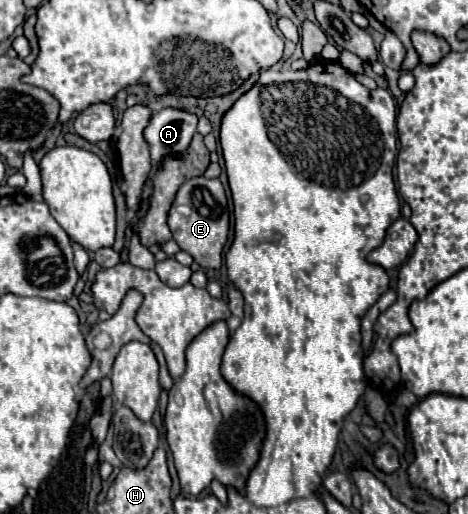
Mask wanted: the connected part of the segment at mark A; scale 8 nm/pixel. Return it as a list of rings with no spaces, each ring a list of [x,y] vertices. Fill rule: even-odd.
[[[164,108],[150,116],[144,130],[146,144],[150,148],[152,168],[158,170],[166,158],[184,158],[186,150],[196,134],[198,118],[190,112]]]

